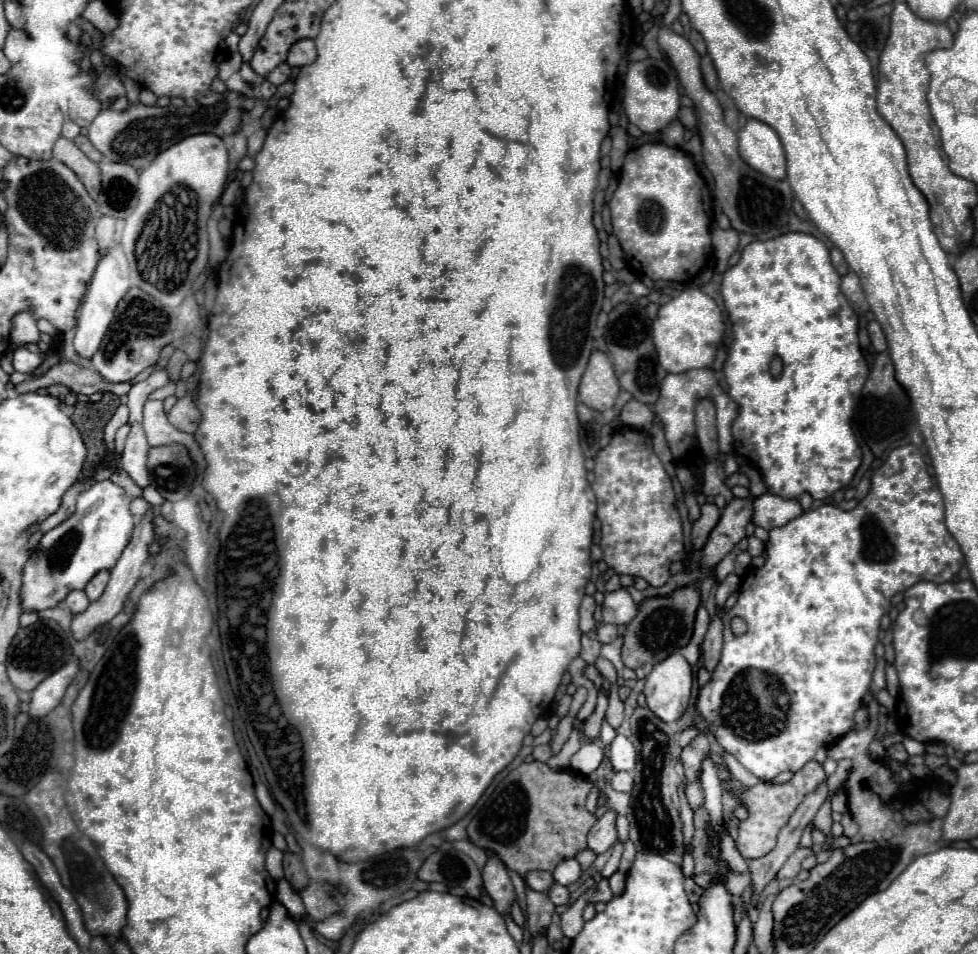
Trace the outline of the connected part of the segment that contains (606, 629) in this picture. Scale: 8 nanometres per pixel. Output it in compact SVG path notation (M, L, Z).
M601 624L599 630L597 630L597 640L607 644L607 642L613 642L617 638L617 626L613 624Z

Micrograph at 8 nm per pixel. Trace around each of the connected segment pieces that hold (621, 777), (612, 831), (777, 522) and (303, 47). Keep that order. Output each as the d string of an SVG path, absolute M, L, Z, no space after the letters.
M617 772L611 784L613 784L615 790L631 792L631 788L633 788L633 776L631 776L631 772Z
M607 810L597 824L589 832L589 848L597 854L603 854L607 848L611 848L617 842L617 828L615 828L615 810Z
M769 492L765 496L761 496L761 500L757 500L757 504L753 504L753 508L755 508L753 522L765 530L775 528L775 526L783 526L789 520L803 514L799 500L781 498L781 496L775 496Z
M299 40L297 44L293 44L293 48L289 50L289 58L287 64L289 66L307 66L317 58L317 48L313 40Z

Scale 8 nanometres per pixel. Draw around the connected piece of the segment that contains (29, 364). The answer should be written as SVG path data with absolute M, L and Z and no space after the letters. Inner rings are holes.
M17 348L13 354L13 366L17 372L31 374L39 364L41 364L41 358L37 354L29 352L27 348Z

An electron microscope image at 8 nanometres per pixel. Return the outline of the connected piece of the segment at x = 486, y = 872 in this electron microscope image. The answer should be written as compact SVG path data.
M489 852L487 864L483 868L483 886L485 886L487 894L493 898L495 908L501 914L509 912L511 904L515 902L515 890L509 880L509 872L507 872L505 864L501 862L501 858L495 852Z

